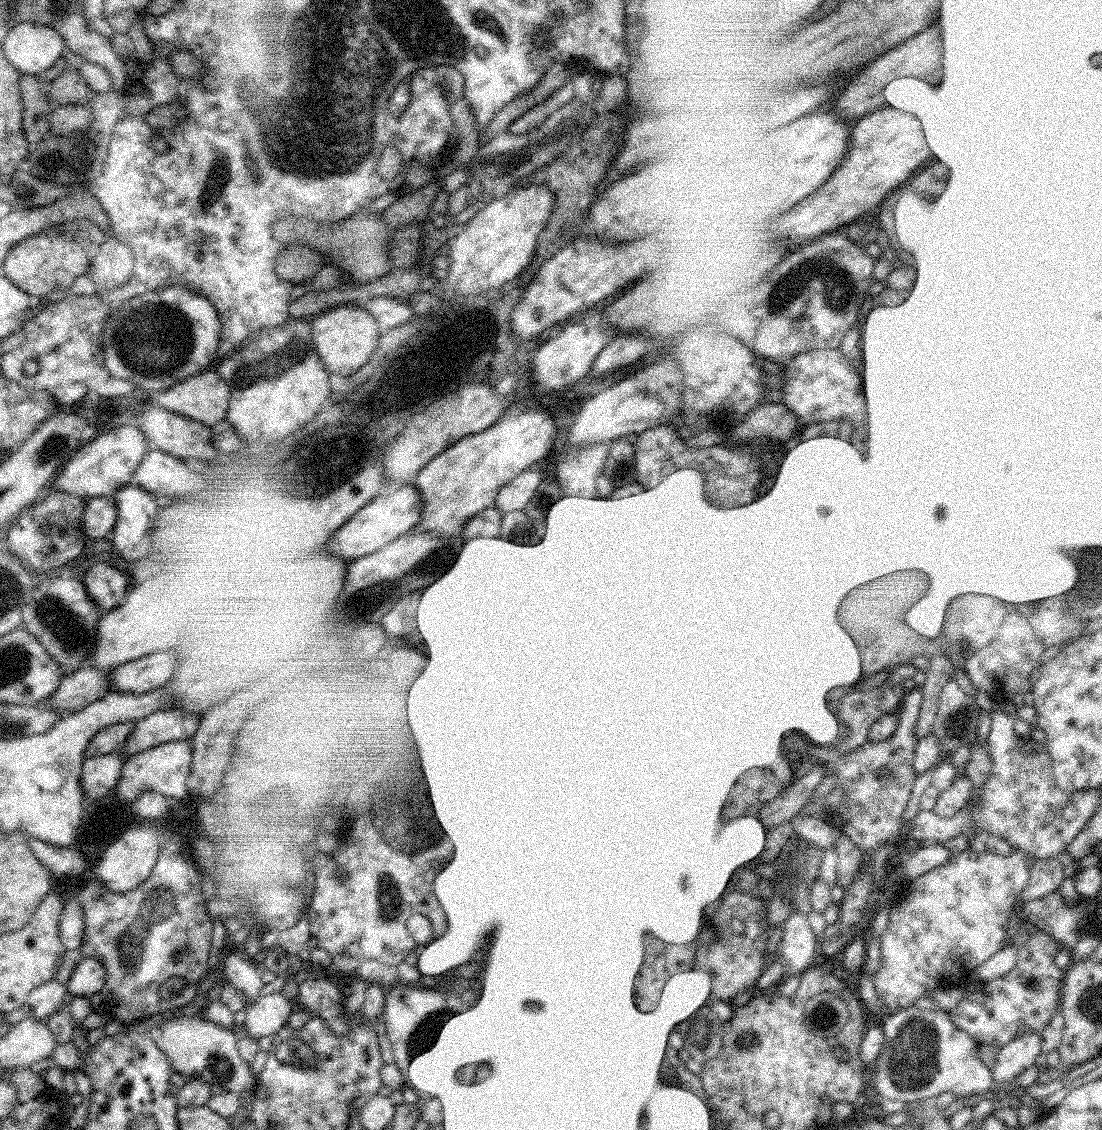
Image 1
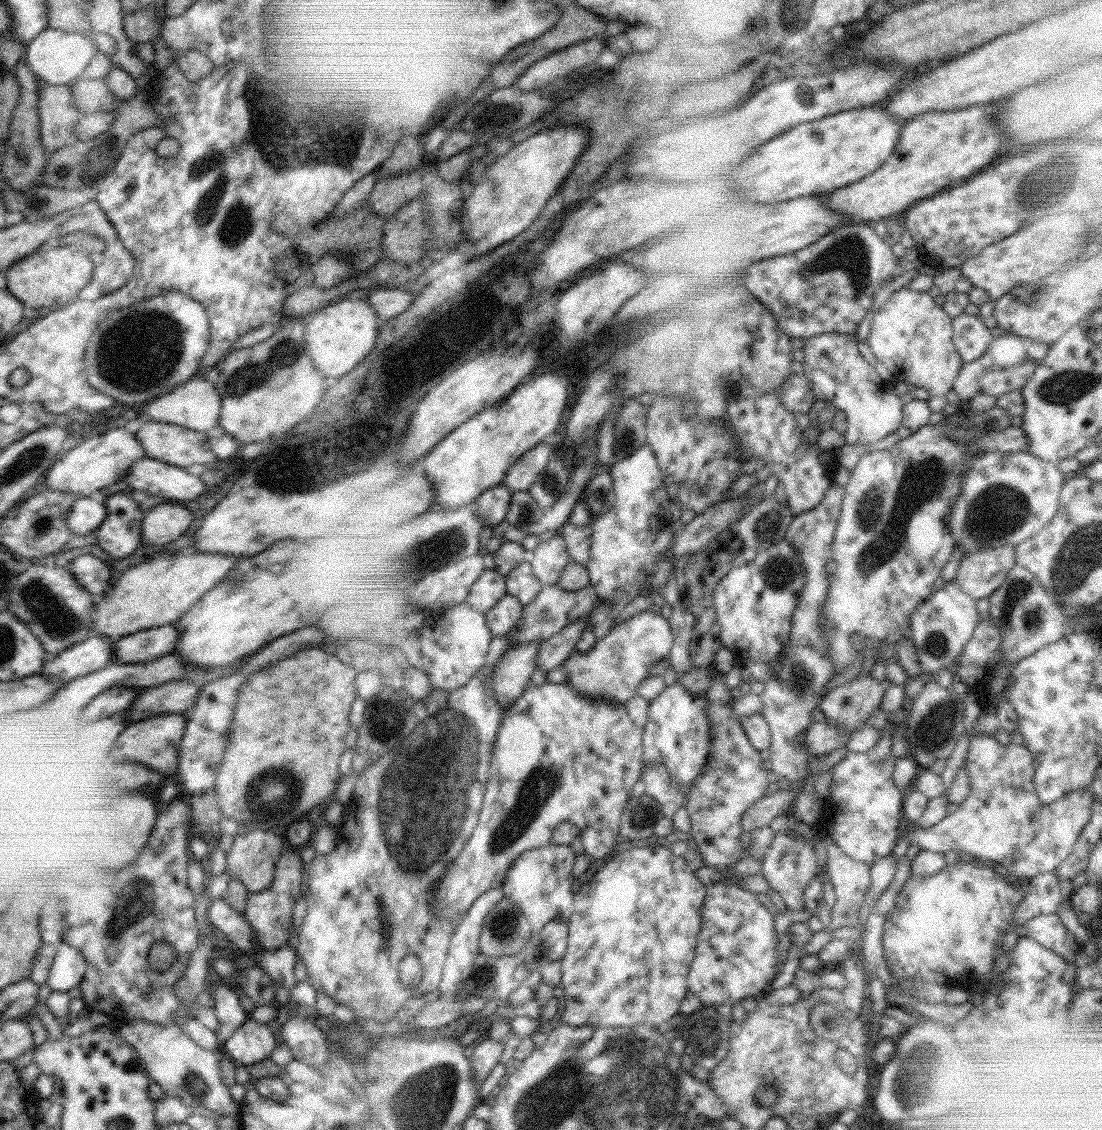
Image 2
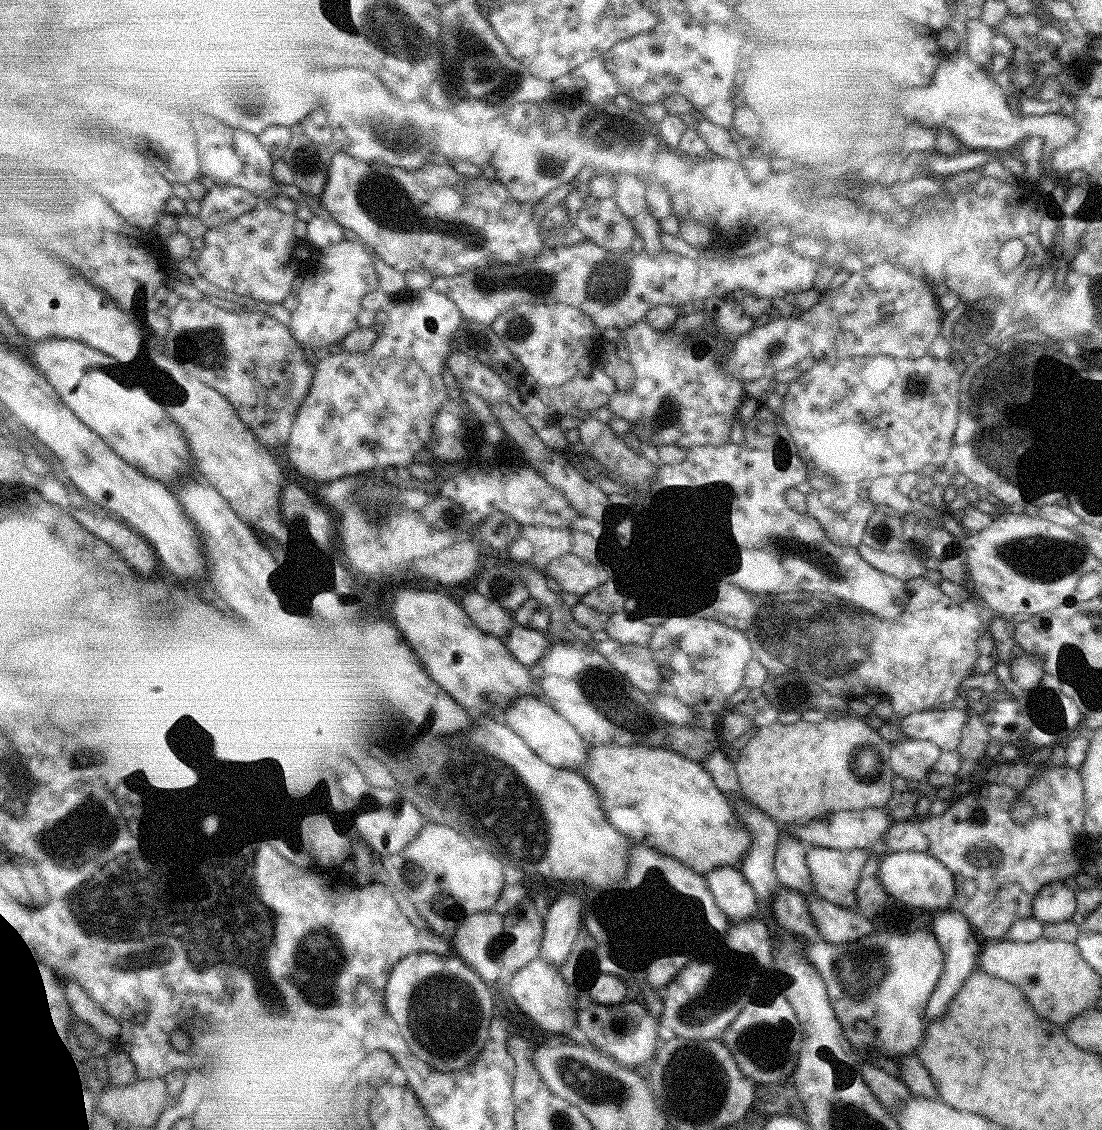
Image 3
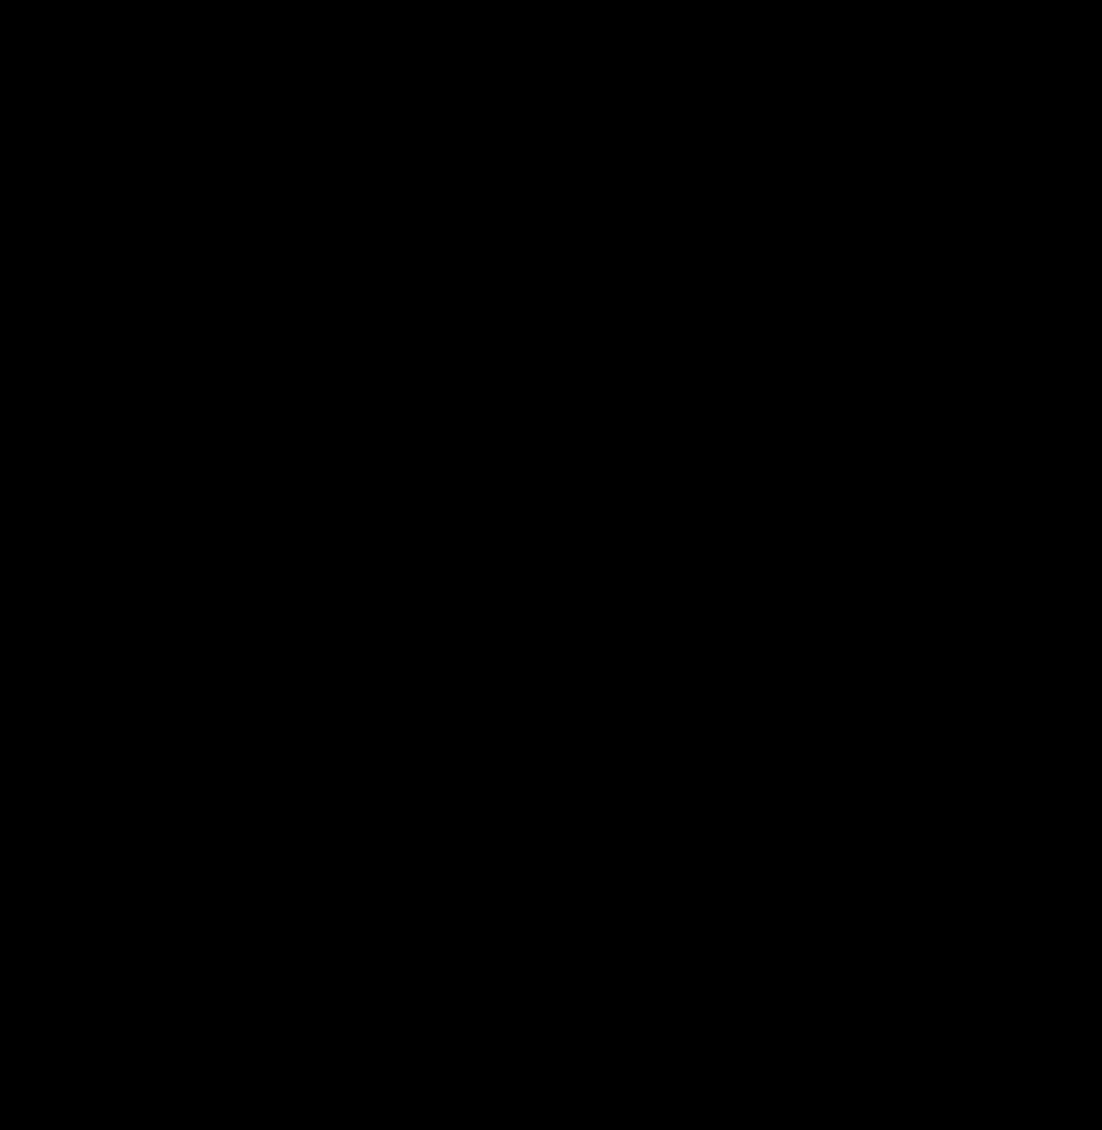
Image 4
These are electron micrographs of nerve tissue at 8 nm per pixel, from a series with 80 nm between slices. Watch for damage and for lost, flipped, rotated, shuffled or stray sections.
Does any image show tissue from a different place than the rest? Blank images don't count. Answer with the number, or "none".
none

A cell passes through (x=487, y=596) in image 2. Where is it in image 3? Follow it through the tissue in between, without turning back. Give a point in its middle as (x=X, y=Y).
(x=625, y=627)

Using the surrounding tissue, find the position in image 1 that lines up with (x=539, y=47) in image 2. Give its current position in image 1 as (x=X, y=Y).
(x=525, y=96)

